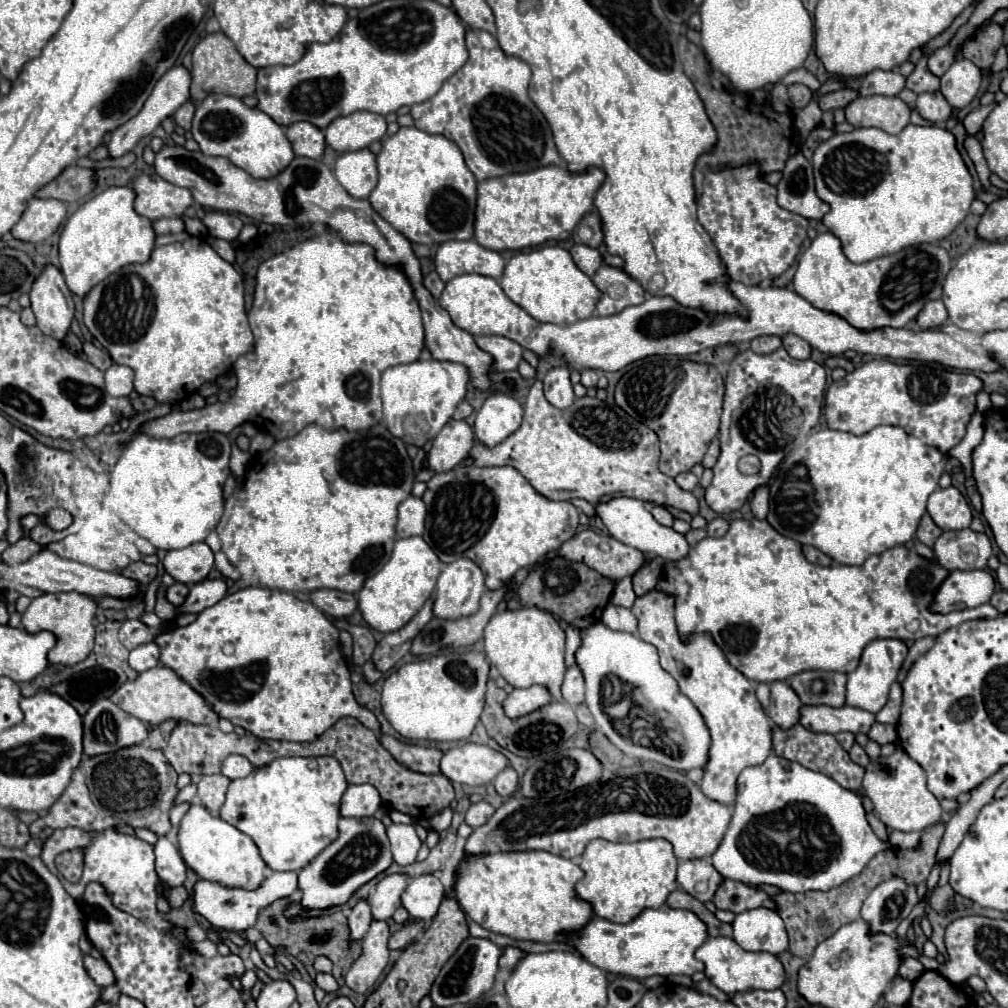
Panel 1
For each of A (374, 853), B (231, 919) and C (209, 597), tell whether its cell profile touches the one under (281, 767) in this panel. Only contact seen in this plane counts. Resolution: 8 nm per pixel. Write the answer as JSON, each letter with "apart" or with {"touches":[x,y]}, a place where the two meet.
{"A":{"touches":[324,848]},"B":{"touches":[284,870]},"C":"apart"}

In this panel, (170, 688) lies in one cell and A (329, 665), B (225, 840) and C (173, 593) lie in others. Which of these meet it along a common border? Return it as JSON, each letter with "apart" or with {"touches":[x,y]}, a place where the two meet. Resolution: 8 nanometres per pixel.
{"A":{"touches":[192,689]},"B":"apart","C":"apart"}

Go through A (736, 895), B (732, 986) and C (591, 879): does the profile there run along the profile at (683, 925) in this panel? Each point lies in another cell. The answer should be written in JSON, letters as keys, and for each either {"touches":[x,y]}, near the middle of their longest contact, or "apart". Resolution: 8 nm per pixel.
{"A":"apart","B":{"touches":[696,957]},"C":{"touches":[631,919]}}

